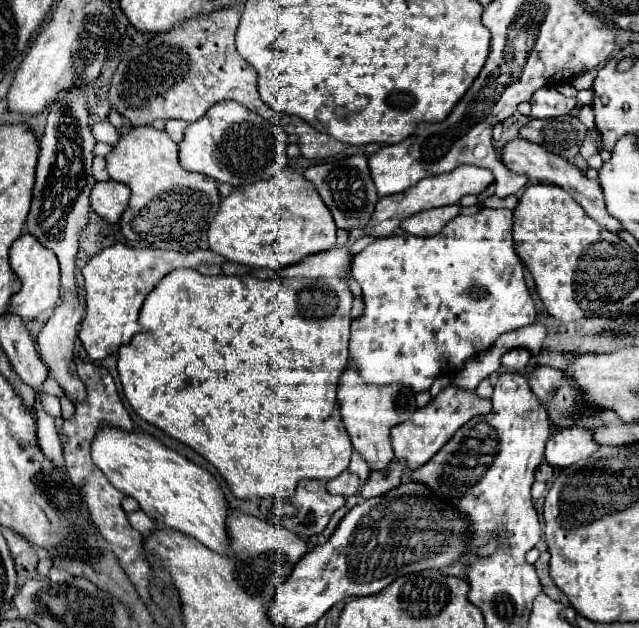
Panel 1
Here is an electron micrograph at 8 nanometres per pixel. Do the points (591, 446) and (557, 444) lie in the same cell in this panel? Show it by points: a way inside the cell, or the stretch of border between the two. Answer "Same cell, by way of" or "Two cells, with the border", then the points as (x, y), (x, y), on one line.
Same cell, by way of (574, 451)

